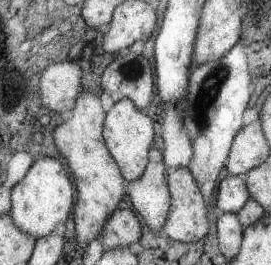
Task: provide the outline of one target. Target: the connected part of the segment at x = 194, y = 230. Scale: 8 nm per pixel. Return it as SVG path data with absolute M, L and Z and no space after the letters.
M187 168L167 170L171 208L163 228L163 236L181 244L195 244L209 236L205 198Z

